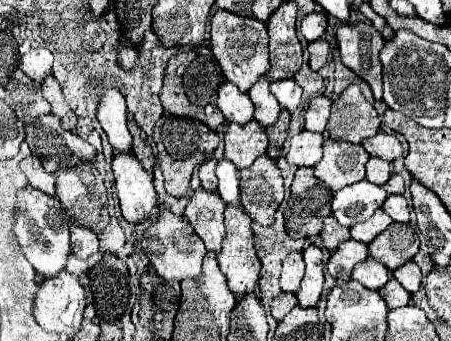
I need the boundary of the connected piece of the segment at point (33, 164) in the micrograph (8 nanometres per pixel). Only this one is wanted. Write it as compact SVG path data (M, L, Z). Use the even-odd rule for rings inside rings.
M27 156L25 160L21 160L19 168L25 172L25 176L33 188L45 192L47 196L55 196L55 176L45 172L41 162L35 156Z

